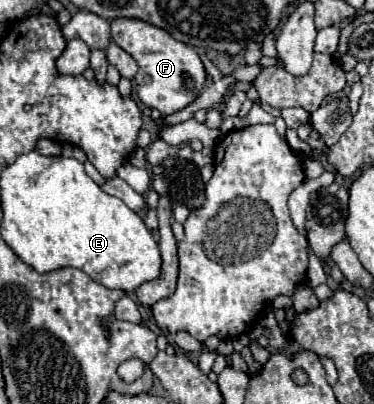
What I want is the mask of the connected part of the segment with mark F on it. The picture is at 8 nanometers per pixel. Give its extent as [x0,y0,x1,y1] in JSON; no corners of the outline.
[111,17,205,117]

